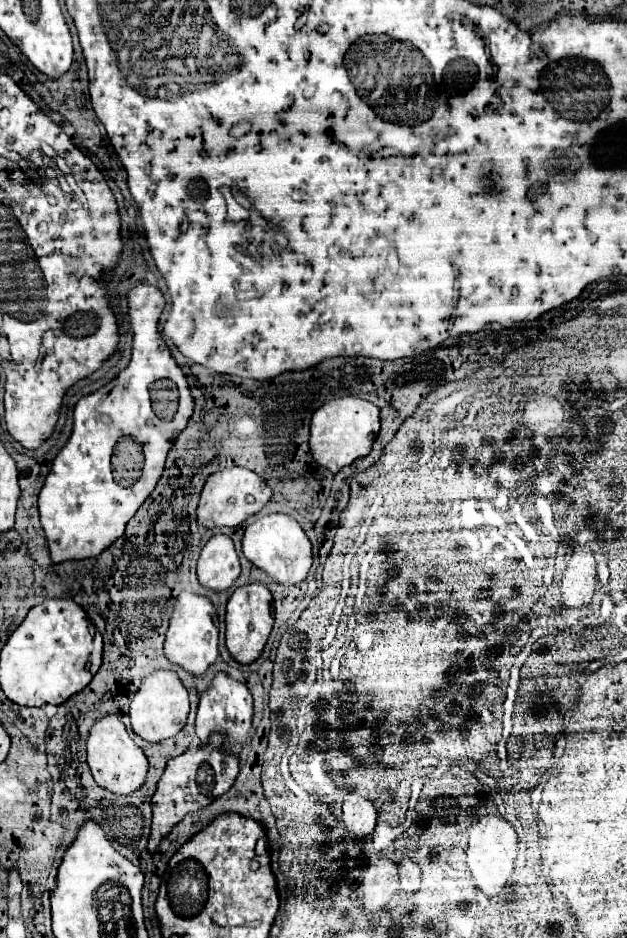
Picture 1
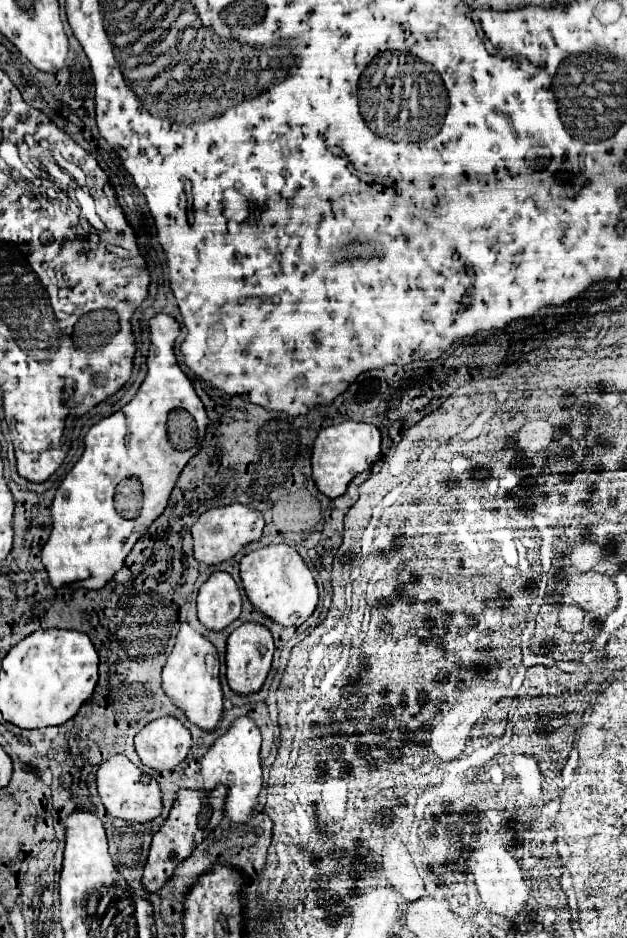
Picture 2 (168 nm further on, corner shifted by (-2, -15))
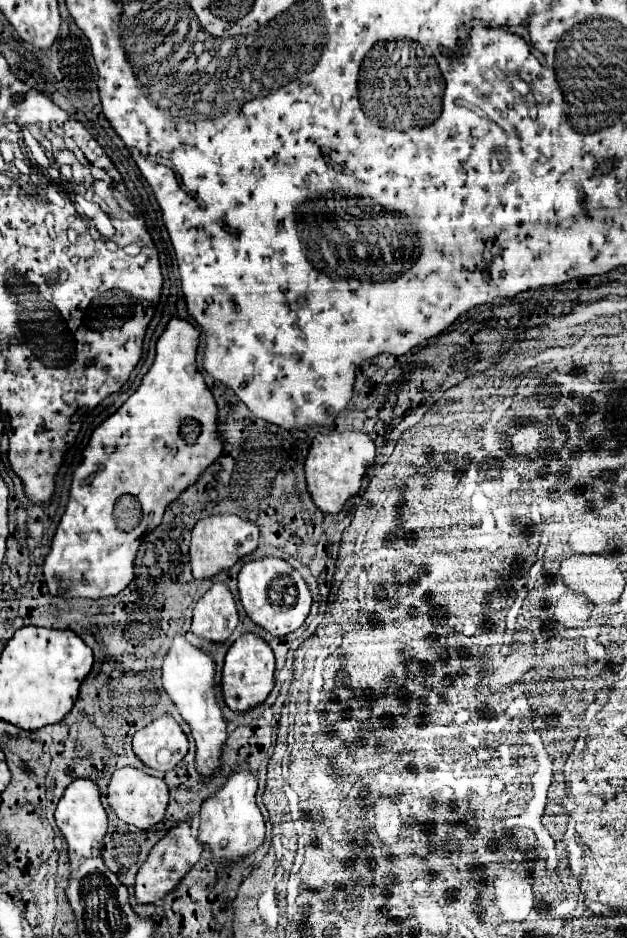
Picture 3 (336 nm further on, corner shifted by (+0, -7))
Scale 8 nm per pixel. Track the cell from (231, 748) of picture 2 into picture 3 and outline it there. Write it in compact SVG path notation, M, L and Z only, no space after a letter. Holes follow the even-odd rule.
M237 764L229 774L227 782L209 798L203 800L199 812L199 840L207 844L215 860L239 860L251 854L265 838L265 822L255 804L257 792L257 770L251 770L247 764Z

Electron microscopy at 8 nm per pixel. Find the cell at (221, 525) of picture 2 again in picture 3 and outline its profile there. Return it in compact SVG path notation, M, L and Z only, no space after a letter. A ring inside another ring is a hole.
M215 514L201 518L195 528L191 530L191 548L189 548L189 558L191 558L191 568L195 578L209 578L215 576L217 572L231 568L241 556L251 554L259 544L259 528L257 524L243 520L241 516L235 514Z

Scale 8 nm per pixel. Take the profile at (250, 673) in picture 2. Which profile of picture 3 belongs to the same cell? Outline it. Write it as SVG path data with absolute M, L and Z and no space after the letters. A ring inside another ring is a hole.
M253 632L239 636L239 640L235 640L225 654L225 666L223 666L223 678L221 678L225 704L235 712L243 712L261 704L275 684L273 672L275 672L275 658L273 658L271 646Z

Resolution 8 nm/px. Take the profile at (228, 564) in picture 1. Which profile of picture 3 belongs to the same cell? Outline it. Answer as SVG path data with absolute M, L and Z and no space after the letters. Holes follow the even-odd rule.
M225 582L213 586L201 596L193 608L193 634L209 642L225 642L237 626L235 598Z

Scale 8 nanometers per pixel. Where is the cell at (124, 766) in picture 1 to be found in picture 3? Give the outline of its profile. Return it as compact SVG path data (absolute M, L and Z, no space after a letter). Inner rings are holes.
M123 766L111 774L107 788L109 788L107 802L117 814L117 818L121 818L123 822L133 824L137 828L151 828L163 820L169 802L169 792L167 792L167 784L161 778L153 778L133 766Z

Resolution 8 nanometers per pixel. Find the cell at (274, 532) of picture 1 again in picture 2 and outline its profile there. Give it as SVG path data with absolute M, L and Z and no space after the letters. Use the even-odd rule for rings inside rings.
M273 544L249 552L241 560L241 584L249 602L275 624L301 626L317 608L319 592L313 574L293 546Z

